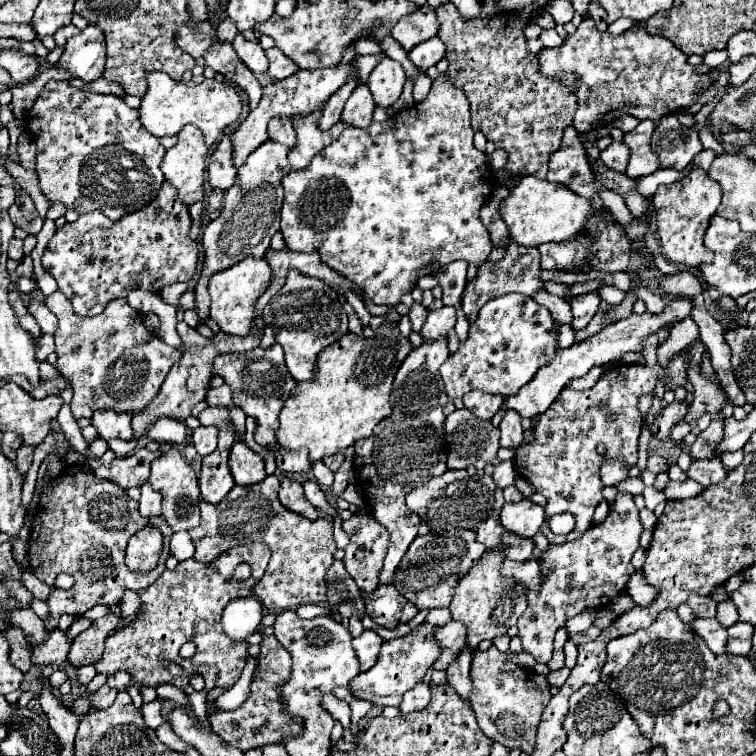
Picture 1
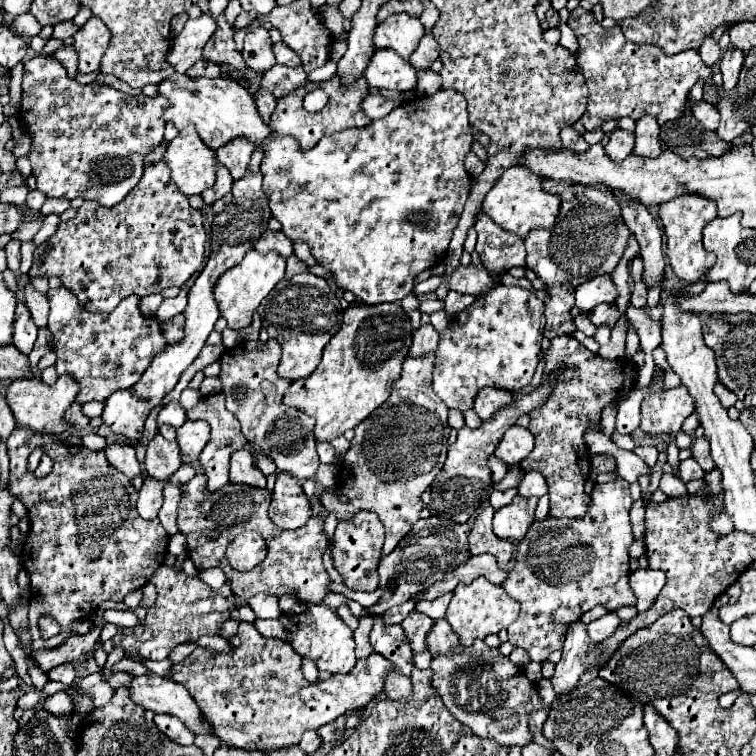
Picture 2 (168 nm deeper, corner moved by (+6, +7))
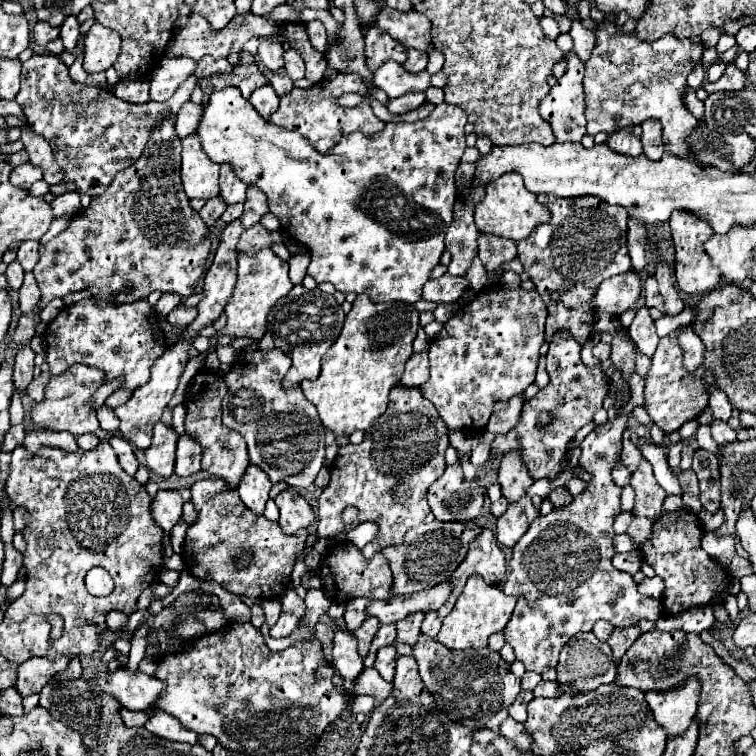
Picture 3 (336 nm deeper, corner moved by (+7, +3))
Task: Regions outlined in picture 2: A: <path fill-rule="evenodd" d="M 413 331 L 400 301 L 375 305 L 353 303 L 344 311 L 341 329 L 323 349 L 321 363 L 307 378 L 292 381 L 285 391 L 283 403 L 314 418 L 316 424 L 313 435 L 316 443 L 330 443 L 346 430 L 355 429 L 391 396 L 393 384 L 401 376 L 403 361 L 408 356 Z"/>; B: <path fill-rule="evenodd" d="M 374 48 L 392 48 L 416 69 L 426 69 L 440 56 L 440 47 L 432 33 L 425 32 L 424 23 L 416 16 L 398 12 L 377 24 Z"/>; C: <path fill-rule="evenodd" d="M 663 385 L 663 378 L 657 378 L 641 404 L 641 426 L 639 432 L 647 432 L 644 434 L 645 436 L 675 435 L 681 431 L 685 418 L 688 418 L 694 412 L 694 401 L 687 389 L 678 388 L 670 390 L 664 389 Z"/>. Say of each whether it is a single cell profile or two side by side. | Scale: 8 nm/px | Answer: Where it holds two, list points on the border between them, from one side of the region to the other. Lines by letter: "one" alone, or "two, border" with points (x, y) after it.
A: one
B: two, border (426, 33), (418, 41), (408, 60)
C: one

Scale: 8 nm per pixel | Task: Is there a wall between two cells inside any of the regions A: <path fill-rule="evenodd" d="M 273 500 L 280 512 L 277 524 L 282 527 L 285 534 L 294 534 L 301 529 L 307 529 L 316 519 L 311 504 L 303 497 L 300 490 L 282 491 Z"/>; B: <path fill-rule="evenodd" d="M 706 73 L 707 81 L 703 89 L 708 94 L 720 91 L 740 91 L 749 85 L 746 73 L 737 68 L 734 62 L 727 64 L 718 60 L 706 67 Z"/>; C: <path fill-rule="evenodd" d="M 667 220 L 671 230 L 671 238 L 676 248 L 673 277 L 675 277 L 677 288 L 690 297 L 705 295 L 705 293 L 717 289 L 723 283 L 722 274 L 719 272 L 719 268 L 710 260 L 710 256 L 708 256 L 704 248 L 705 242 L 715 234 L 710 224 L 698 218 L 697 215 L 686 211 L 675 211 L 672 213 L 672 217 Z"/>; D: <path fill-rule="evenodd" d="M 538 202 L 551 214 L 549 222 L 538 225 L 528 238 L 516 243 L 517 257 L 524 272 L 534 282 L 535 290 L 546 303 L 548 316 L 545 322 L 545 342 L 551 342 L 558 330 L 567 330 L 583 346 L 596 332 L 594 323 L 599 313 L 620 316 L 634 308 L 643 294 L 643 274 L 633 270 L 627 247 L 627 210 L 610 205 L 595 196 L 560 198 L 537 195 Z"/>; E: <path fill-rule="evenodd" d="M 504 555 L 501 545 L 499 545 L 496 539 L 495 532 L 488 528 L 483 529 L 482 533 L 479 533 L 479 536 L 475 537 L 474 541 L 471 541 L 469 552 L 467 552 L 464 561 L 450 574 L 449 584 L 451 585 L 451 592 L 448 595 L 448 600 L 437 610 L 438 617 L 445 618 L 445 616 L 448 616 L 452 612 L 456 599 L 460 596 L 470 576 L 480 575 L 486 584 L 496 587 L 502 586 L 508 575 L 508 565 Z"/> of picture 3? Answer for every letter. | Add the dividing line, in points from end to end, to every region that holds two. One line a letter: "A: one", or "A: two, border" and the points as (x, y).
A: one
B: two, border (728, 64), (714, 81), (707, 81)
C: one
D: two, border (632, 269), (606, 278), (595, 289), (594, 295), (590, 299), (590, 305), (598, 313)
E: one

